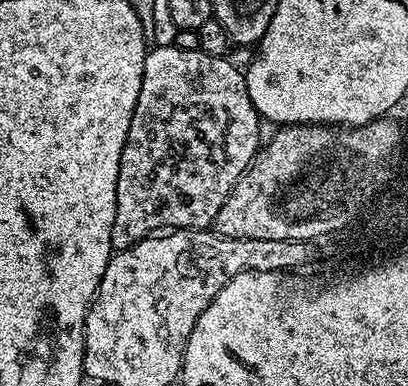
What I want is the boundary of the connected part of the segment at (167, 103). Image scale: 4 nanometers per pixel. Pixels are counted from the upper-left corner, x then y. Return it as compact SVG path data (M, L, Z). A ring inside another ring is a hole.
M176 45L149 49L138 104L134 104L134 116L118 168L113 251L130 248L157 232L209 229L234 184L238 184L255 160L262 146L262 119L250 100L241 67L228 61L227 57L215 58L202 49L183 50Z

